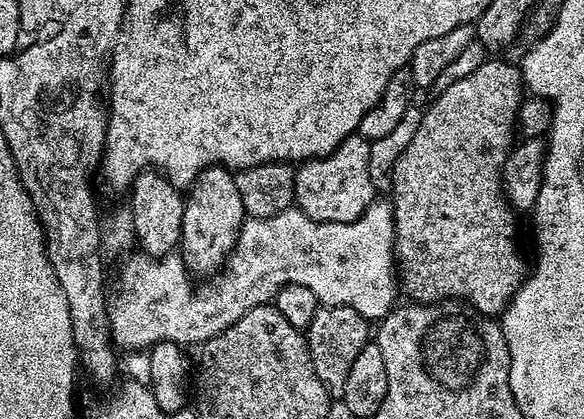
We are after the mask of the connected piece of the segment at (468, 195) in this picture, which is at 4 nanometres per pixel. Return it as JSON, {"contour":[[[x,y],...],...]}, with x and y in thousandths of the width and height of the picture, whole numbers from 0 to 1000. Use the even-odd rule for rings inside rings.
{"contour":[[[830,143],[824,158],[812,162],[812,172],[805,172],[805,181],[791,181],[791,191],[777,191],[777,200],[771,200],[771,210],[764,210],[764,220],[747,224],[741,232],[741,243],[729,253],[721,277],[721,296],[716,301],[716,310],[709,317],[709,325],[702,332],[693,358],[680,377],[680,387],[673,391],[670,415],[670,451],[668,451],[668,480],[671,484],[671,513],[675,516],[675,544],[678,547],[678,630],[682,637],[682,683],[688,695],[693,714],[704,716],[707,723],[716,721],[755,721],[760,711],[784,711],[789,721],[800,721],[801,728],[812,730],[818,745],[834,749],[837,754],[861,752],[863,742],[870,737],[870,730],[877,721],[877,709],[884,704],[885,687],[897,675],[901,661],[901,635],[897,644],[897,616],[890,609],[890,597],[884,589],[884,520],[875,492],[870,487],[870,475],[863,468],[863,446],[860,442],[860,418],[863,411],[863,382],[870,372],[870,360],[877,356],[880,346],[880,327],[877,329],[877,310],[880,320],[880,303],[885,298],[890,277],[890,246],[897,241],[901,232],[901,208],[897,203],[897,179],[889,155],[875,158],[870,148],[842,148],[842,143]]]}

